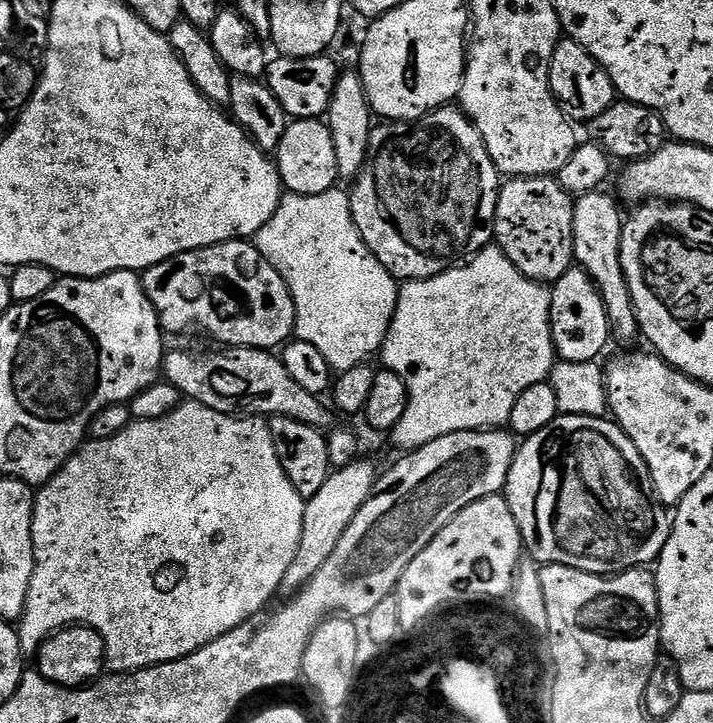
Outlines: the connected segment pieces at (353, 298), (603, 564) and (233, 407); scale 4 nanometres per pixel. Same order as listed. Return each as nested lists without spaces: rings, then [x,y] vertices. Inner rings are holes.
[[[334,187],[326,194],[314,194],[313,196],[303,196],[302,194],[281,195],[278,210],[274,210],[274,218],[270,218],[270,222],[266,222],[266,226],[262,226],[262,230],[258,230],[254,237],[254,243],[262,254],[262,258],[266,258],[266,262],[270,262],[270,266],[274,266],[274,270],[278,270],[278,274],[282,274],[282,278],[294,298],[294,306],[296,307],[295,339],[310,342],[310,346],[316,347],[322,353],[322,358],[326,358],[326,362],[332,367],[333,373],[336,374],[356,368],[369,359],[367,356],[375,357],[379,353],[384,346],[385,337],[388,336],[388,327],[394,318],[394,310],[400,297],[396,277],[390,274],[390,270],[386,270],[386,266],[382,266],[382,262],[378,262],[376,255],[369,250],[364,239],[360,237],[360,232],[356,228],[356,223],[352,217],[352,201],[349,193],[340,191],[339,187]]]
[[[559,415],[554,422],[550,422],[550,426],[546,426],[546,430],[538,430],[538,434],[527,437],[517,447],[516,456],[510,466],[508,482],[504,485],[503,495],[510,506],[510,514],[514,514],[514,522],[518,522],[520,538],[527,555],[529,552],[540,566],[561,564],[570,566],[574,570],[589,572],[595,576],[614,576],[618,572],[629,572],[632,568],[644,568],[659,560],[672,533],[669,509],[656,499],[650,470],[646,466],[642,454],[638,454],[638,446],[634,446],[634,442],[630,442],[630,438],[620,429],[619,424],[603,416]]]
[[[225,347],[216,351],[220,352],[212,352],[209,356],[169,351],[164,357],[163,379],[175,386],[181,397],[197,400],[199,404],[210,406],[210,410],[257,418],[285,416],[321,430],[333,427],[333,409],[327,403],[324,405],[321,397],[306,394],[306,390],[290,378],[279,355],[263,348]]]

